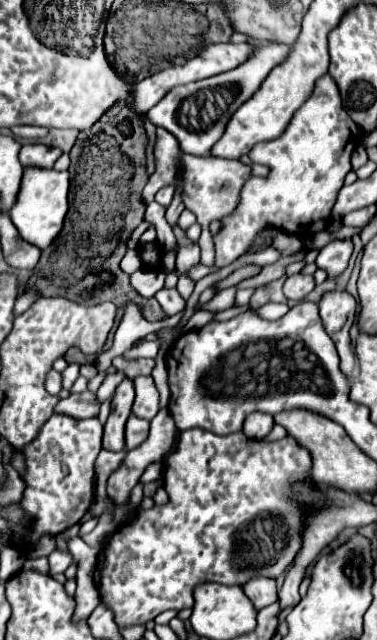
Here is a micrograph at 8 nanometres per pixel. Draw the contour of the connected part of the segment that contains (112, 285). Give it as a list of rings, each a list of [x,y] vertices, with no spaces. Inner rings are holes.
[[[120,101],[112,105],[92,129],[78,135],[78,141],[70,153],[70,193],[74,211],[66,215],[66,227],[62,235],[58,235],[54,247],[42,251],[38,269],[34,269],[28,285],[24,285],[36,287],[46,297],[64,297],[70,301],[80,301],[78,293],[82,289],[94,289],[94,297],[90,303],[112,301],[117,305],[115,324],[107,337],[104,350],[110,349],[113,344],[126,299],[136,299],[150,322],[168,319],[160,303],[155,298],[147,299],[138,295],[130,287],[128,275],[118,267],[122,255],[126,253],[126,239],[144,221],[146,211],[142,193],[138,193],[138,197],[132,197],[132,191],[142,191],[150,177],[145,169],[148,137],[142,119],[144,115],[135,113],[130,103],[125,105]],[[122,119],[130,119],[131,136],[124,136],[118,131],[118,123]]]

